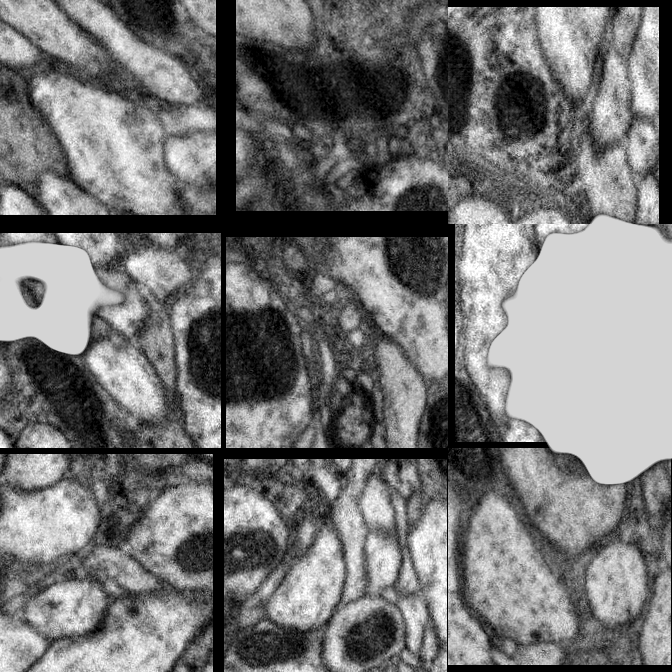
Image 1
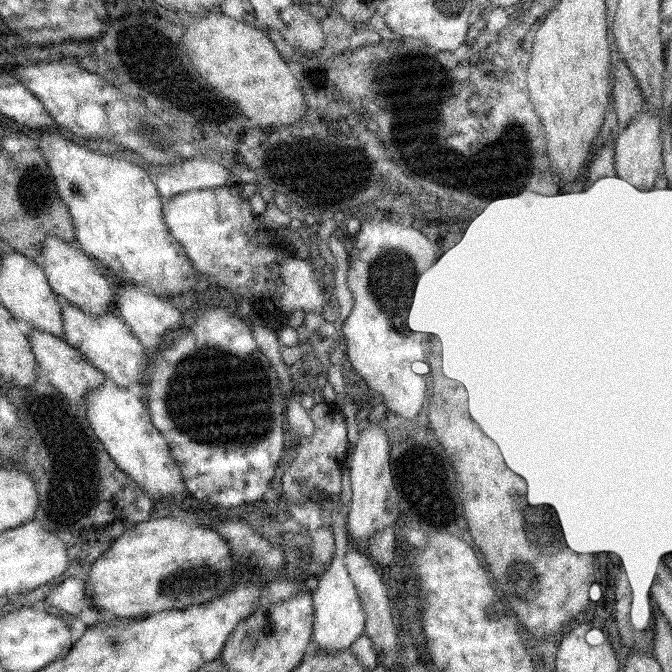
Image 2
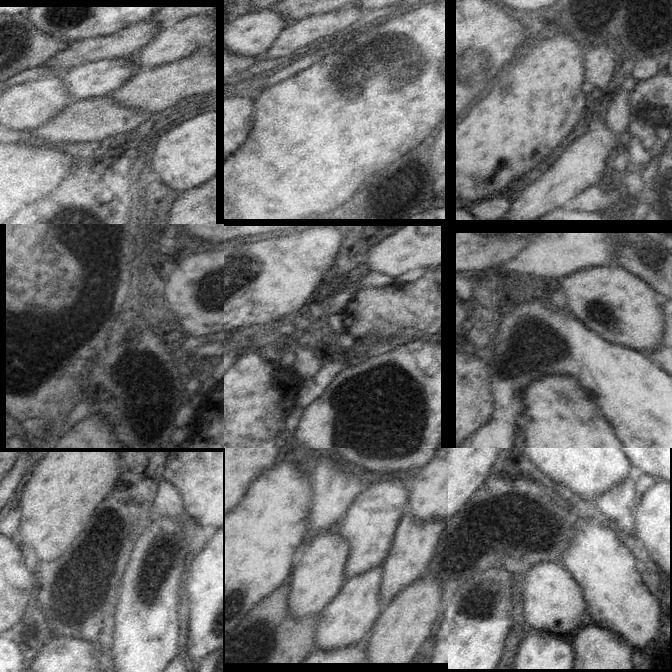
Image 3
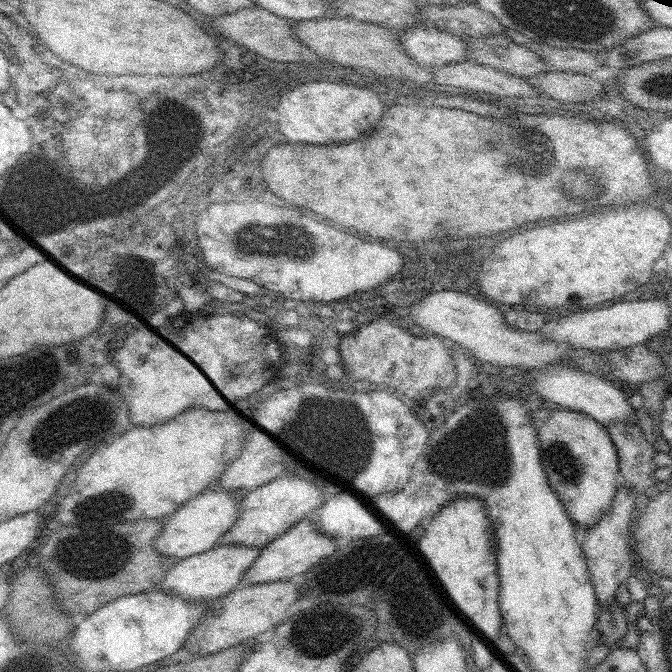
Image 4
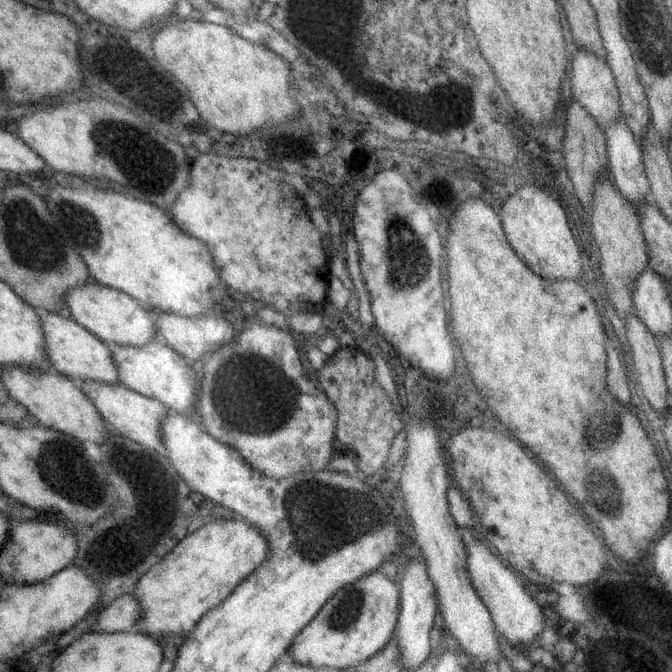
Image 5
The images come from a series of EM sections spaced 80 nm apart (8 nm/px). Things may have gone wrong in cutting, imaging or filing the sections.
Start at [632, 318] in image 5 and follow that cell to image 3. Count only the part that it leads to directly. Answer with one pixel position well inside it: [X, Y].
[297, 35]

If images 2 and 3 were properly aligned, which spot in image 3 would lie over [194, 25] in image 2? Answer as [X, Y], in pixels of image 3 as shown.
[34, 563]

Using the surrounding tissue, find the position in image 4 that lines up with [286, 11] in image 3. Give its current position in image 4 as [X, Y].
[458, 47]

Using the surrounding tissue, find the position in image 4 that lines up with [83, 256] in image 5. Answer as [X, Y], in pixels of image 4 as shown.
[144, 515]

